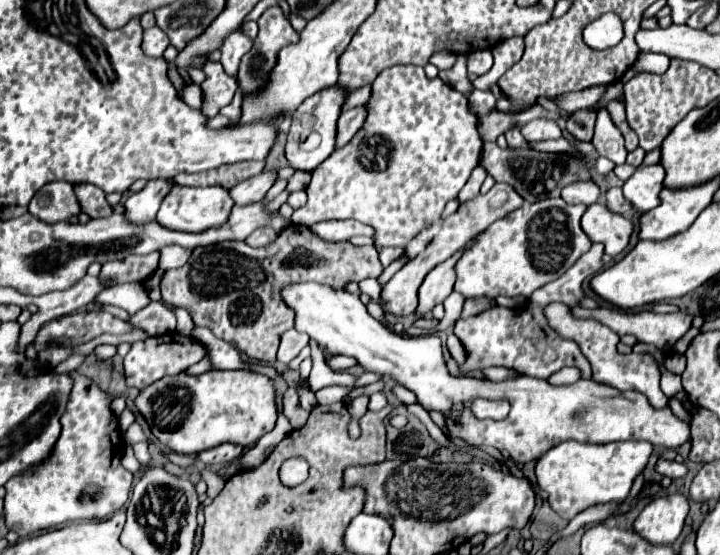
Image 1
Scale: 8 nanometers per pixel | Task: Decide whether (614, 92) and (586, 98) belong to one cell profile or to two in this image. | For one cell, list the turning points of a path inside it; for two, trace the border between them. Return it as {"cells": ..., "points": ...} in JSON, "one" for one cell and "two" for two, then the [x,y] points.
{"cells":"two","points":[[590,109],[592,106],[595,105],[595,103],[597,103],[597,101],[599,101],[601,95],[603,95],[603,93],[606,91],[606,86]]}

